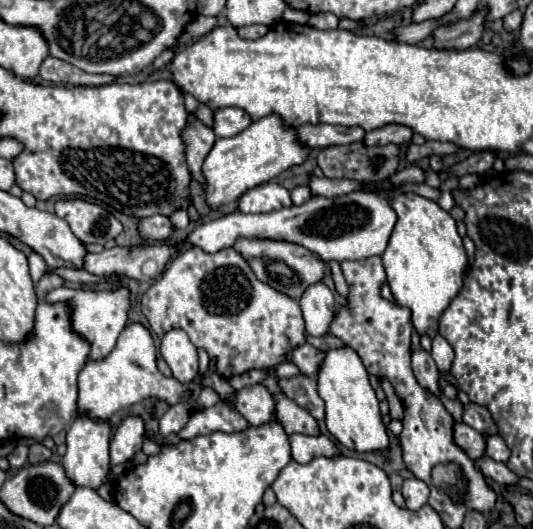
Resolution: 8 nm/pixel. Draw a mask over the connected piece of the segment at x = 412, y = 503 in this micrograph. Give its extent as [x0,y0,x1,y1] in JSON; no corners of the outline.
[402,478,428,510]

